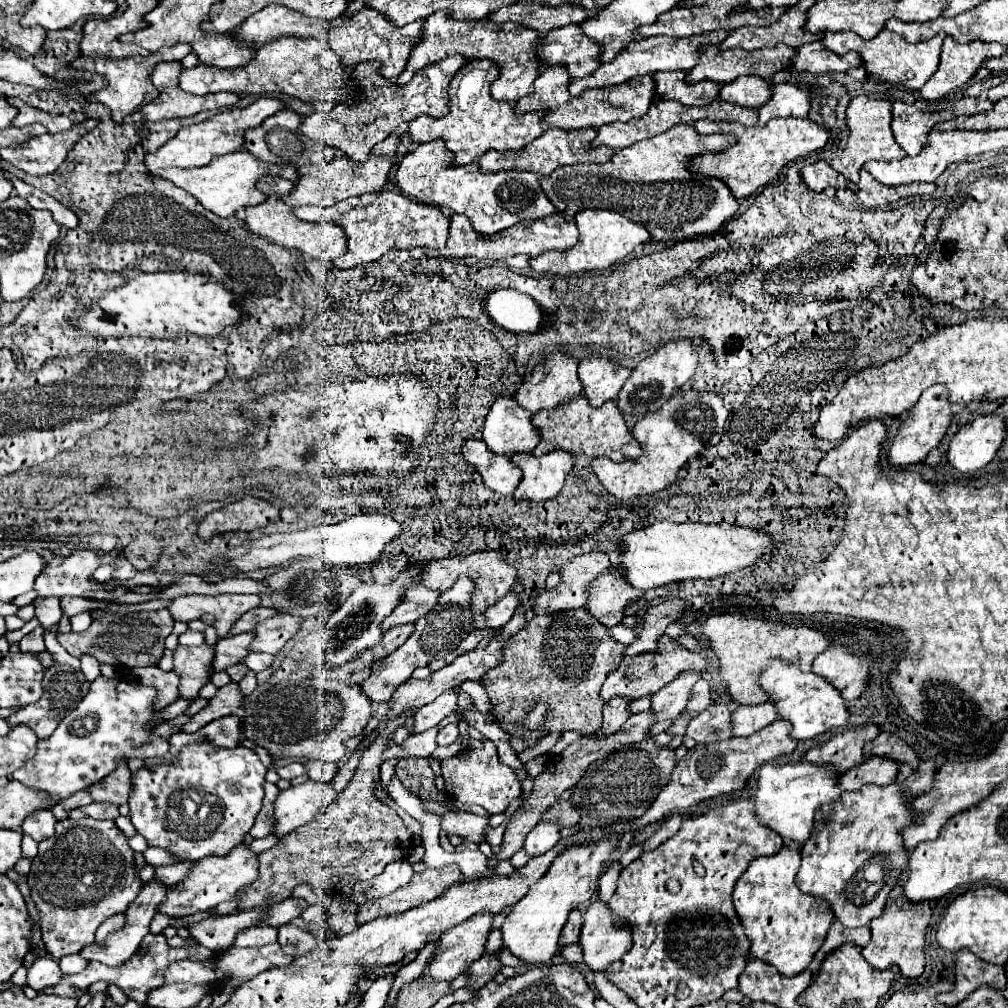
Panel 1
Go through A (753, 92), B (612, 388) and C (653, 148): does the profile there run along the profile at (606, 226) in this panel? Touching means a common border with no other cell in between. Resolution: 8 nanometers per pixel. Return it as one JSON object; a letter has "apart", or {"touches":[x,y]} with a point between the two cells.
{"A":"apart","B":"apart","C":{"touches":[618,213]}}

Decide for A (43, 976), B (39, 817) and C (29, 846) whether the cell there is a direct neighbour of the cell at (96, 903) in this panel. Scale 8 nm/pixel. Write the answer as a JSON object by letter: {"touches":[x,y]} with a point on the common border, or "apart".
{"A":{"touches":[52,957]},"B":{"touches":[51,835]},"C":{"touches":[38,851]}}

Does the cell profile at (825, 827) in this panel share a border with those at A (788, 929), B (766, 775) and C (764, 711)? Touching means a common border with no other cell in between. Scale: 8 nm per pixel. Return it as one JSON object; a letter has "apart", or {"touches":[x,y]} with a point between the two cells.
{"A":{"touches":[807,893]},"B":{"touches":[814,816]},"C":"apart"}

